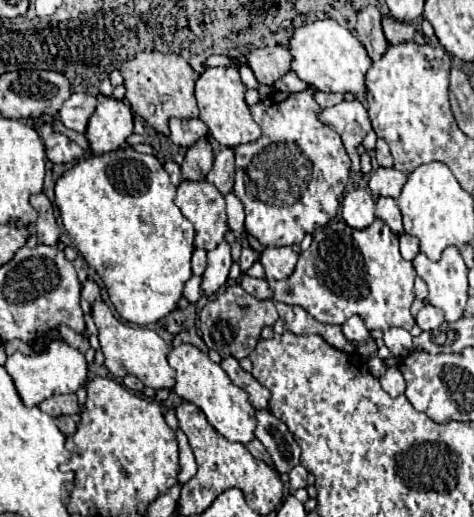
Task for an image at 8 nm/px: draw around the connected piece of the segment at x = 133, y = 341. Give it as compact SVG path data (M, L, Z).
M99 299L93 303L93 321L99 329L99 343L101 343L101 351L105 355L105 367L117 375L117 377L125 377L127 373L133 373L135 377L139 377L147 387L157 389L169 389L173 391L173 381L175 381L175 373L167 363L167 355L171 351L171 345L165 343L155 331L147 329L147 327L131 327L127 323L121 323L111 309Z

